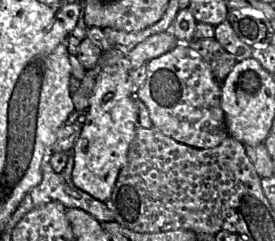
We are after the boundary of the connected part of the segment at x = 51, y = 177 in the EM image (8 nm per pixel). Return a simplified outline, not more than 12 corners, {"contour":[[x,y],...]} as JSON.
{"contour":[[73,154],[56,173],[42,181],[25,196],[28,212],[49,202],[77,208],[99,224],[116,221],[107,204],[76,188]]}

